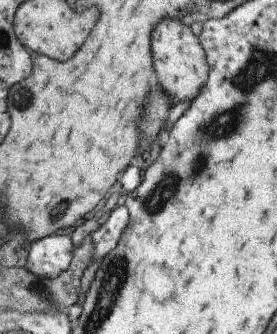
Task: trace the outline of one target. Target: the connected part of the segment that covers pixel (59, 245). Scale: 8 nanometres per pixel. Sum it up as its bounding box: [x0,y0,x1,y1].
[26,234,74,279]

